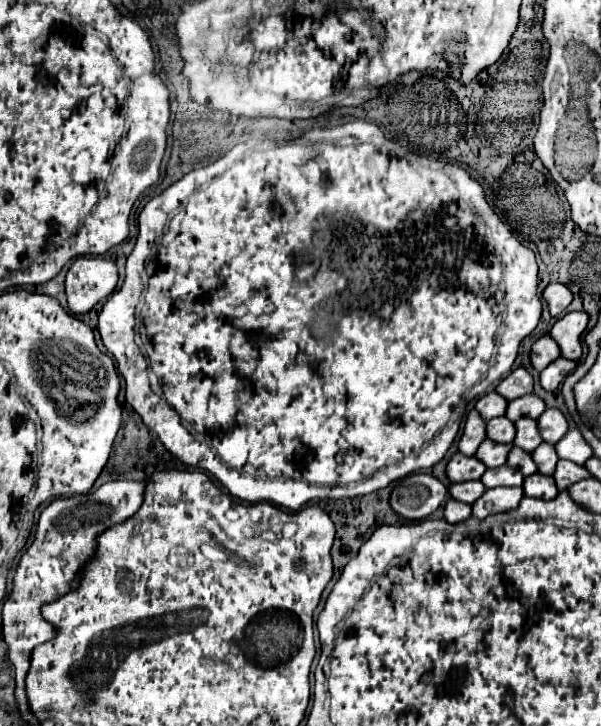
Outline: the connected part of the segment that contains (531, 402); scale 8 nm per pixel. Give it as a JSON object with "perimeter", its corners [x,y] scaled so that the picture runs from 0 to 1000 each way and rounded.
{"perimeter":[[[879,543],[879,545],[869,545],[869,548],[849,551],[842,573],[845,573],[852,581],[859,581],[859,579],[865,579],[869,573],[895,576],[905,565],[908,565],[905,551],[902,551],[902,548],[895,548],[892,543]]]}

